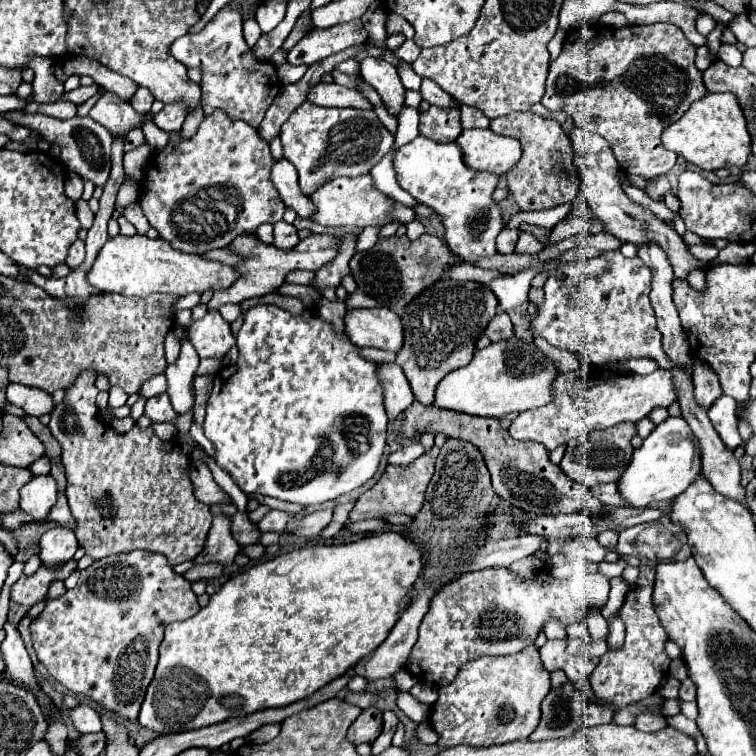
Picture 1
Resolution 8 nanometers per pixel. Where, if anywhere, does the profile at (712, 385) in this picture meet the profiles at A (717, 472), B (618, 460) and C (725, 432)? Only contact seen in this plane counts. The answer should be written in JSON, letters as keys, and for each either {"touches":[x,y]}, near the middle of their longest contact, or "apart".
{"A":{"touches":[695,398]},"B":"apart","C":{"touches":[714,403]}}

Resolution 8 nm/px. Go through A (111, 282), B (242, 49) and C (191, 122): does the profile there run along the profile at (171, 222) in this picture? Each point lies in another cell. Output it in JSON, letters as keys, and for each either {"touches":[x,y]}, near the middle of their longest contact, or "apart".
{"A":{"touches":[179,249]},"B":{"touches":[231,118]},"C":{"touches":[194,133]}}

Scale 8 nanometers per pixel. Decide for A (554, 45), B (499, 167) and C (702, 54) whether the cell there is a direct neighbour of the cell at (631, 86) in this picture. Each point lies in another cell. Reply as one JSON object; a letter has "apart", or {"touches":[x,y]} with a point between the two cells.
{"A":{"touches":[561,50]},"B":"apart","C":{"touches":[694,62]}}

